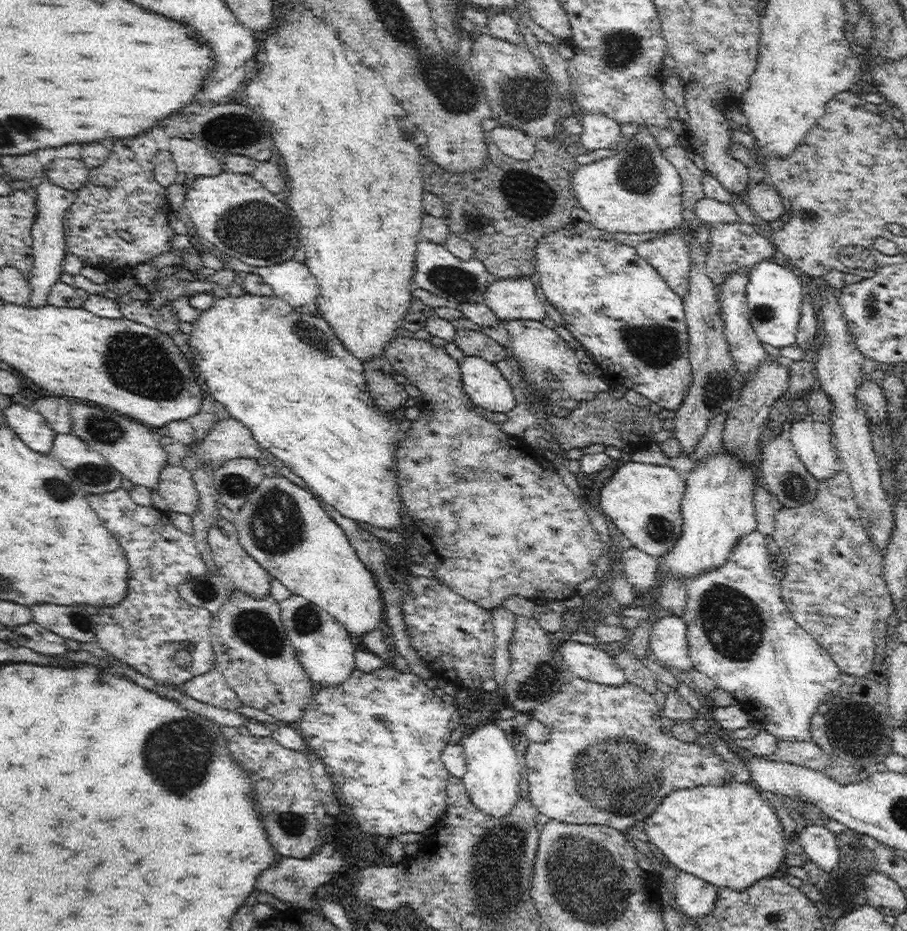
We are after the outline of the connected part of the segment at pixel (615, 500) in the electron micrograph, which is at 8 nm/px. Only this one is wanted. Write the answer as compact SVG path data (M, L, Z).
M630 460L613 474L601 491L602 512L614 521L632 544L659 558L676 544L683 526L681 500L687 475L670 466Z

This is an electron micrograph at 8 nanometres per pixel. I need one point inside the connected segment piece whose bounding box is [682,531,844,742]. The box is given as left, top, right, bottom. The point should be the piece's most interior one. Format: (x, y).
(739, 633)

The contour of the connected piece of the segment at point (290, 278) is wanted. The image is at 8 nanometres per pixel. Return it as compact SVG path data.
M294 260L257 269L244 264L236 267L244 275L257 272L274 289L275 296L291 307L316 308L320 287L304 263Z

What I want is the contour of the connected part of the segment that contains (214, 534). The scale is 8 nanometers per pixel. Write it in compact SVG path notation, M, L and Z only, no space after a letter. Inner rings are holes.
M222 519L210 527L208 540L212 549L215 563L218 565L219 574L226 580L232 590L242 592L246 597L261 601L272 597L272 582L268 573L250 556L241 546L236 534L235 526Z

